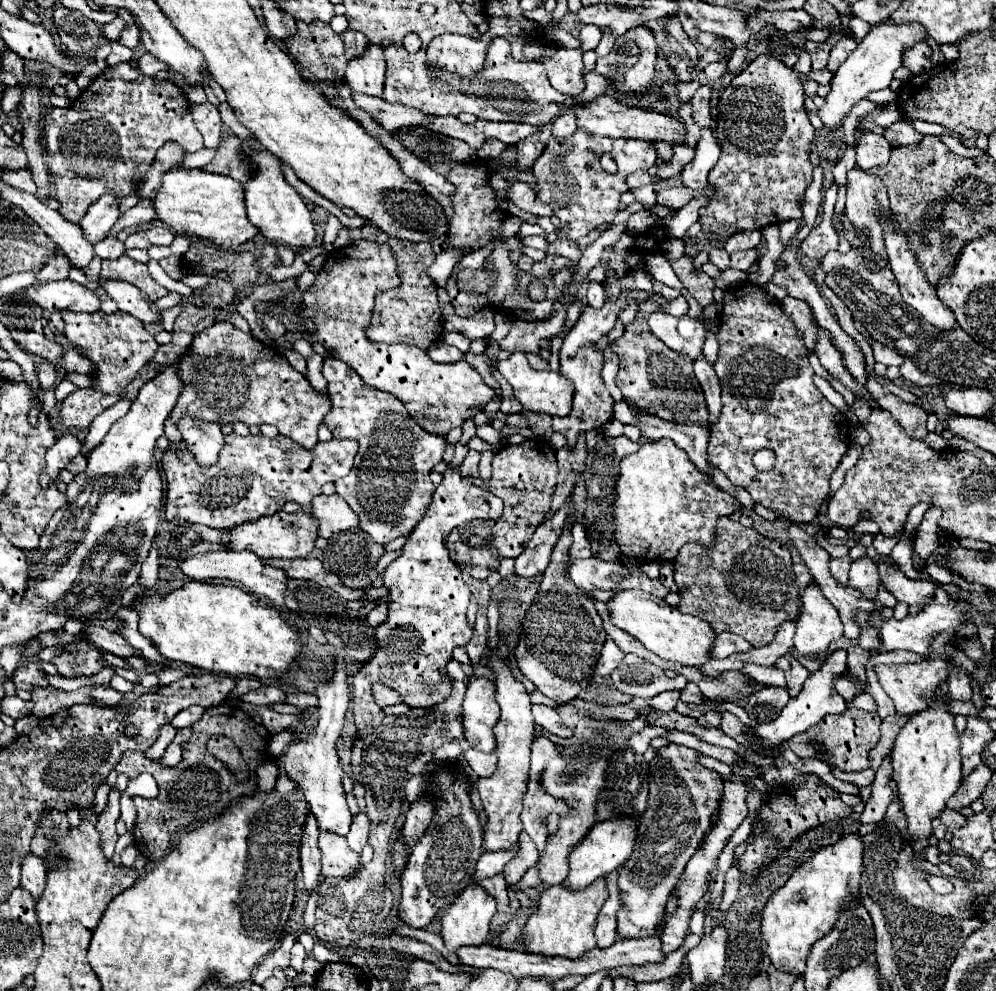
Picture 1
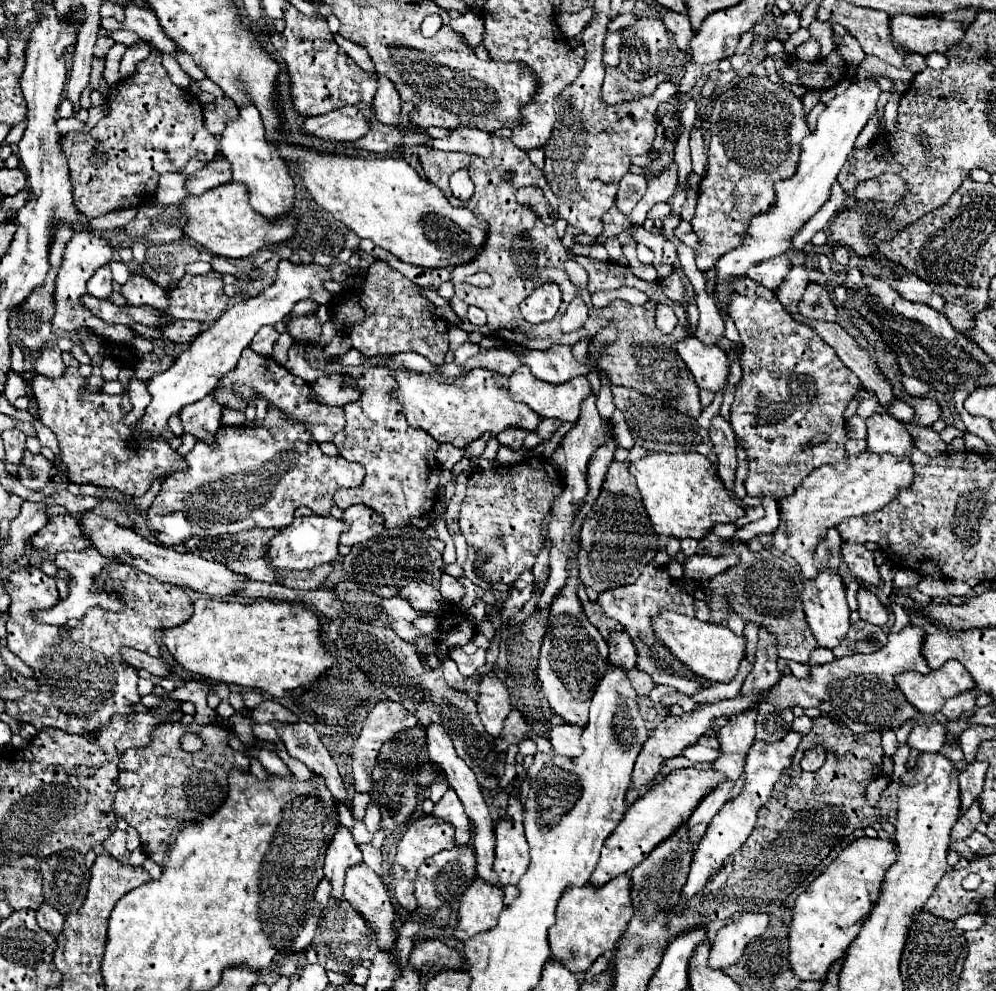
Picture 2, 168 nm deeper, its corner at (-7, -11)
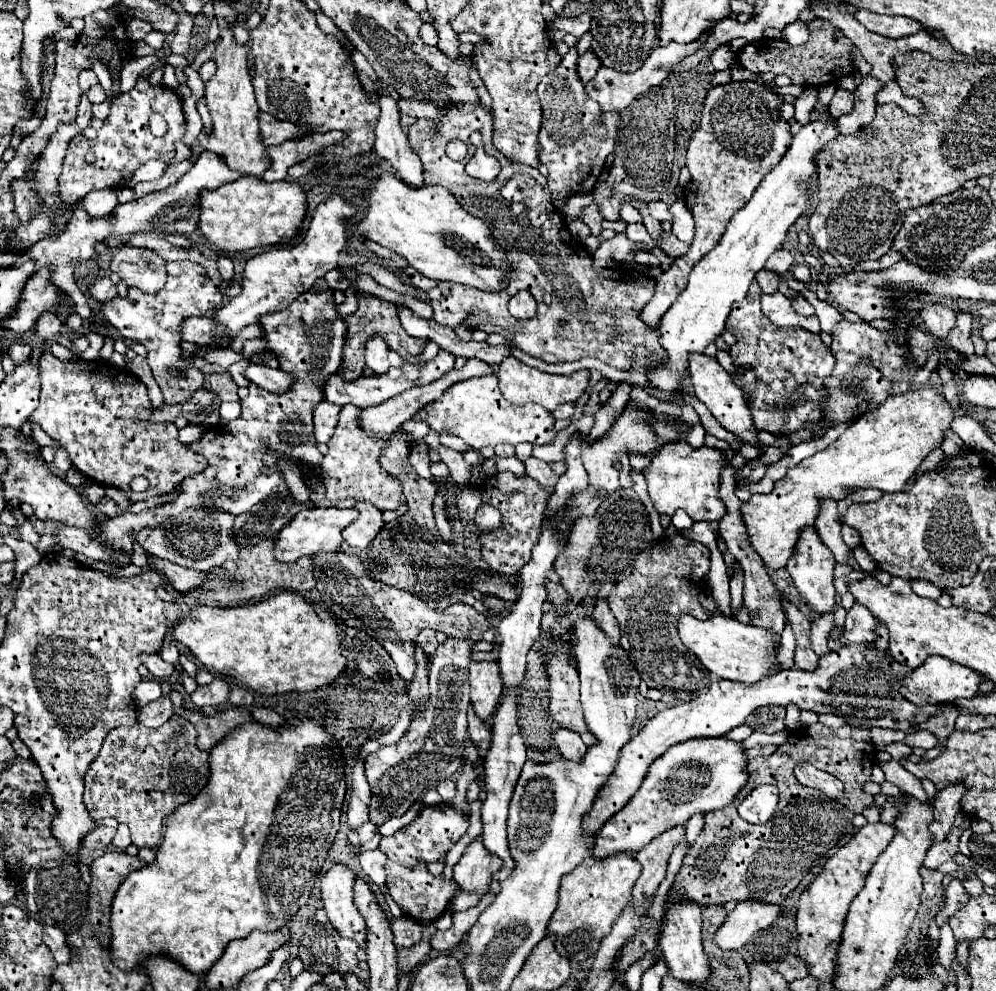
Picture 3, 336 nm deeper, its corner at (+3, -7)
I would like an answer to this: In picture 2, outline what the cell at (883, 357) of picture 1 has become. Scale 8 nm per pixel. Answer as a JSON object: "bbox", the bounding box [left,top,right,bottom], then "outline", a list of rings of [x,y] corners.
{"bbox":[903,377,931,395],"outline":[[[903,377],[903,385],[909,395],[927,395],[931,391],[929,383],[925,383],[921,379],[913,379],[913,377]]]}

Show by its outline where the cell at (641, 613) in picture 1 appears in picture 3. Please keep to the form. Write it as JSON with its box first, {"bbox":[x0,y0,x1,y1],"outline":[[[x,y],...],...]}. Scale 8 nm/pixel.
{"bbox":[677,615,779,683],"outline":[[[681,615],[677,621],[677,633],[683,645],[703,663],[703,667],[721,679],[755,683],[779,669],[775,663],[779,639],[773,633],[755,625],[745,625],[731,615],[713,615],[705,621],[693,615]]]}

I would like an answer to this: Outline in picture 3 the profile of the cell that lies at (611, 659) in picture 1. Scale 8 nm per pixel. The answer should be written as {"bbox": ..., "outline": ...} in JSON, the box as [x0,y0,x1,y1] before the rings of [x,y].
{"bbox":[591,599,619,645],"outline":[[[599,599],[597,605],[593,607],[593,613],[591,613],[591,619],[597,623],[597,627],[609,637],[611,645],[619,645],[619,623],[617,619],[613,617],[613,613],[609,611],[609,605],[607,605],[607,599]]]}

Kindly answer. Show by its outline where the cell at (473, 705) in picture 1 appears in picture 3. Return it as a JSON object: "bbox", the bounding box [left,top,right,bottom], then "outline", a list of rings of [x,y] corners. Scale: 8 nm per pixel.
{"bbox":[469,663,503,721],"outline":[[[471,663],[469,665],[469,685],[471,685],[471,705],[481,721],[487,721],[499,707],[503,681],[497,663]]]}

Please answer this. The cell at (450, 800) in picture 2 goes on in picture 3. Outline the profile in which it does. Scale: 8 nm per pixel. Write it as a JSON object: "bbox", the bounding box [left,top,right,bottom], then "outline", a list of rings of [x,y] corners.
{"bbox":[437,779,455,801],"outline":[[[451,779],[441,781],[441,783],[437,785],[437,793],[443,797],[443,801],[451,801],[453,795],[455,795],[455,783],[453,783]]]}

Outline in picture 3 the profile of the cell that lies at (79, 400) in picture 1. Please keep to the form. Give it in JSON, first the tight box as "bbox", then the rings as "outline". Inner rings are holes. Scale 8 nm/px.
{"bbox":[29,353,215,501],"outline":[[[47,353],[39,363],[39,371],[39,407],[31,413],[29,421],[39,423],[43,431],[69,453],[71,463],[85,477],[97,481],[99,485],[119,487],[131,501],[141,501],[165,495],[187,475],[195,475],[205,469],[205,457],[179,443],[173,421],[177,417],[195,419],[195,413],[209,411],[215,405],[215,397],[207,389],[197,391],[197,397],[189,399],[189,403],[181,403],[181,407],[163,405],[159,411],[153,411],[143,381],[129,379],[125,371],[109,367],[105,359],[79,359],[65,363]],[[135,475],[147,477],[147,491],[131,491],[129,483]]]}

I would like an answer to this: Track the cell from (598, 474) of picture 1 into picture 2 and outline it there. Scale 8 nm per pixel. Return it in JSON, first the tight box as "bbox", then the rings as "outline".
{"bbox":[577,461,659,593],"outline":[[[613,461],[601,495],[581,527],[581,551],[577,555],[579,579],[597,593],[619,585],[631,585],[641,575],[643,567],[657,555],[657,551],[659,545],[655,531],[651,531],[651,521],[647,519],[637,483],[629,473],[629,463]]]}

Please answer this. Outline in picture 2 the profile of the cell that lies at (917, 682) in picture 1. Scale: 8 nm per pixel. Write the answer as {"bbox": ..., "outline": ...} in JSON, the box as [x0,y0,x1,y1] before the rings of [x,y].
{"bbox":[895,661,975,715],"outline":[[[947,661],[943,667],[927,675],[905,671],[895,675],[895,681],[909,703],[925,715],[939,713],[947,699],[975,689],[973,677],[961,667],[959,661]]]}

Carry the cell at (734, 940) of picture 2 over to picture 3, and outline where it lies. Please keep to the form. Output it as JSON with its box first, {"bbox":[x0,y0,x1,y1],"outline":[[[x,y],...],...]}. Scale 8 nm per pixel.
{"bbox":[713,901,781,951],"outline":[[[741,901],[717,929],[713,941],[723,951],[741,949],[751,939],[753,933],[769,927],[779,915],[779,911],[781,911],[779,905],[761,901]]]}

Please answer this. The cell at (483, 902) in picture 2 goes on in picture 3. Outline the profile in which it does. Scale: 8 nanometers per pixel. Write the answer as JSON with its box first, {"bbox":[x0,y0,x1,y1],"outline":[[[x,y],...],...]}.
{"bbox":[453,837,501,895],"outline":[[[477,837],[463,853],[459,863],[453,867],[455,883],[465,893],[485,895],[491,885],[493,873],[501,869],[501,859],[493,853],[487,853],[481,837]]]}

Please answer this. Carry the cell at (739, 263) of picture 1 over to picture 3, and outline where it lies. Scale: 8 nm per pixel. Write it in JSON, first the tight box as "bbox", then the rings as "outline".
{"bbox":[765,249,793,275],"outline":[[[781,249],[781,251],[775,251],[771,255],[771,259],[765,263],[765,269],[767,271],[773,271],[777,275],[785,275],[791,265],[793,265],[793,255],[789,251]]]}

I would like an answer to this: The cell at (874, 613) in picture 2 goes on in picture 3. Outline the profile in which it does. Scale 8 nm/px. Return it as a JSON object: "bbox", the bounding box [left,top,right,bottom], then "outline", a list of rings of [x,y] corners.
{"bbox":[845,603,877,643],"outline":[[[855,603],[847,613],[845,639],[849,643],[873,643],[875,641],[875,631],[873,631],[875,623],[877,623],[875,615],[867,607]]]}

